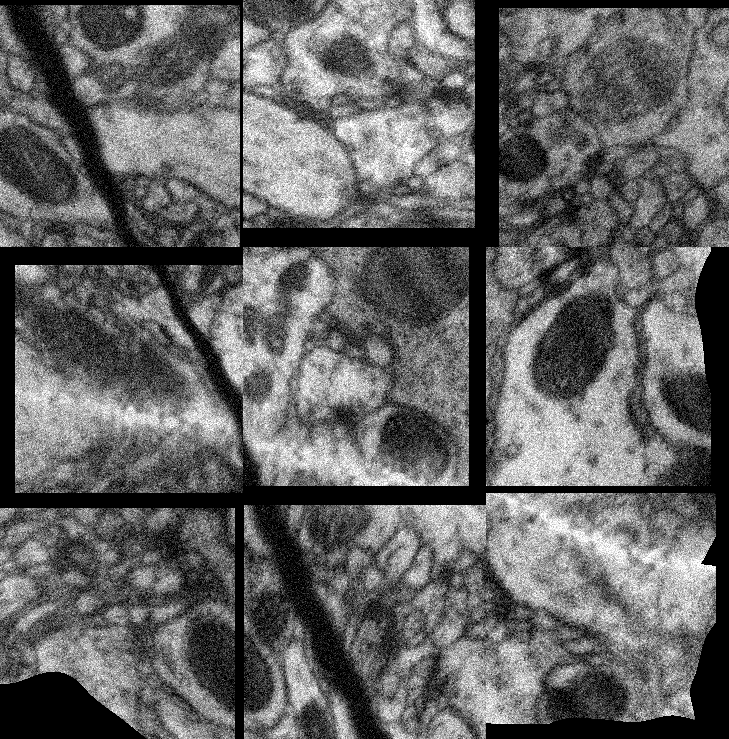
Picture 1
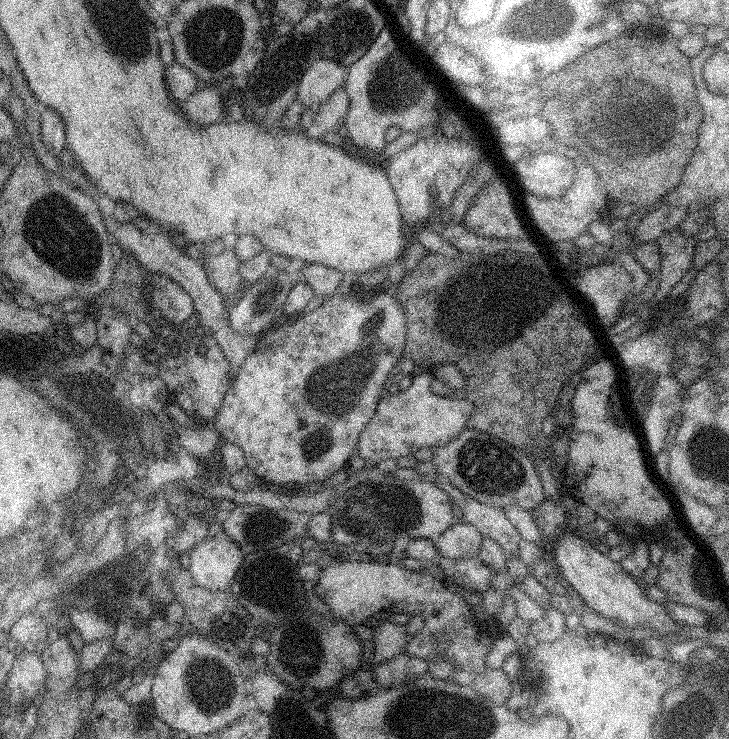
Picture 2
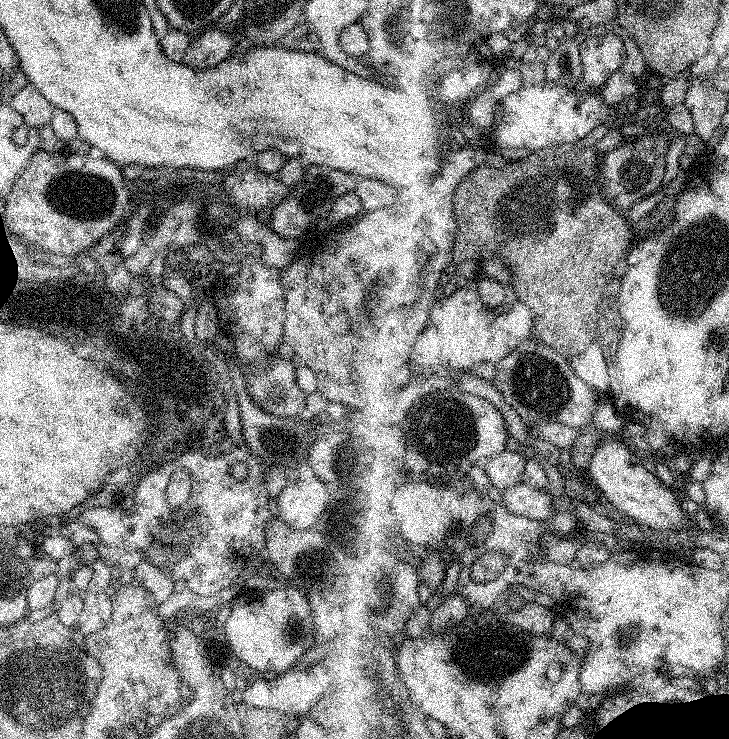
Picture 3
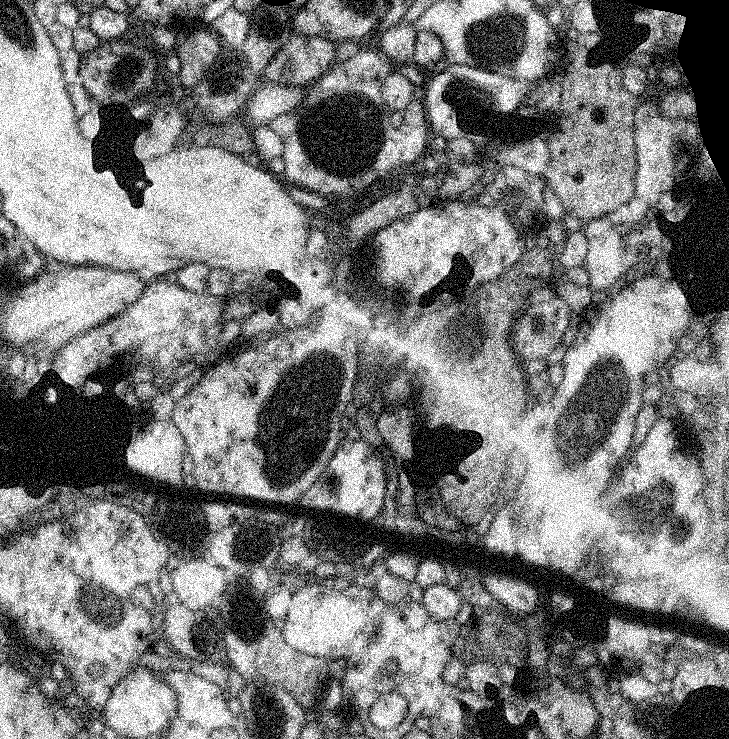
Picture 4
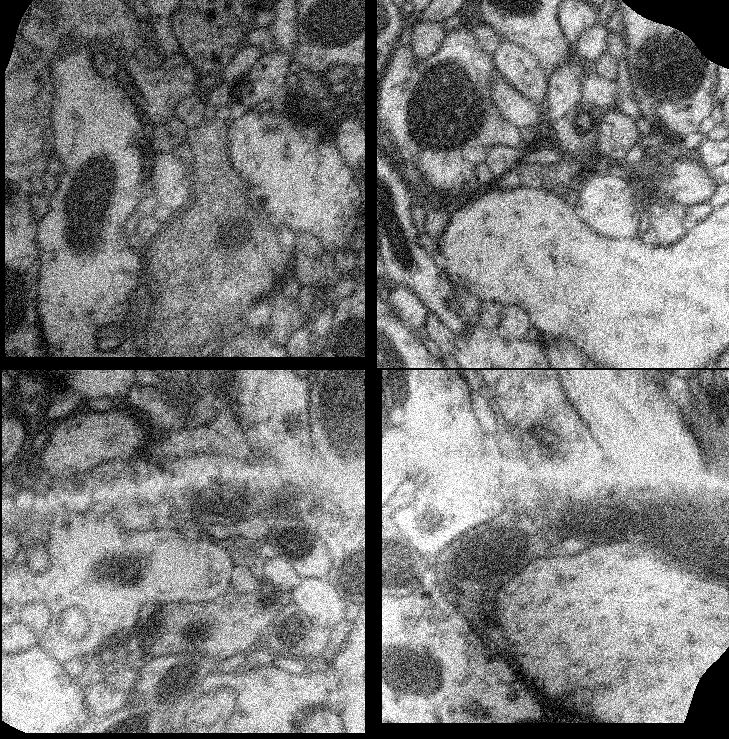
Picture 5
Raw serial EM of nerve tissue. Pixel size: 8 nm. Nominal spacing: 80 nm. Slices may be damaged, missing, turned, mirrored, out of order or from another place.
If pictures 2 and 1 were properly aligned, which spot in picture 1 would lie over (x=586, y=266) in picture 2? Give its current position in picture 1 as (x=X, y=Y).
(x=577, y=208)

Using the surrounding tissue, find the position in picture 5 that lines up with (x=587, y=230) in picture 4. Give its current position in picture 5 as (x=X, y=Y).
(x=191, y=79)

